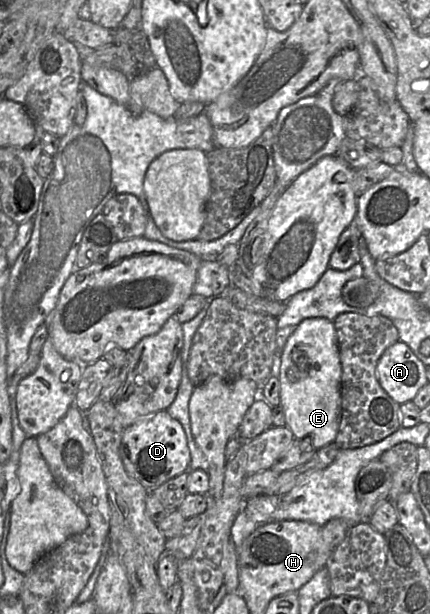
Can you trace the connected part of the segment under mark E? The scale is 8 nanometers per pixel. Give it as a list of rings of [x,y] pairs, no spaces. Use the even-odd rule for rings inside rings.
[[[323,317],[301,321],[283,348],[280,369],[280,404],[287,427],[295,438],[308,439],[318,450],[334,443],[341,418],[341,375],[334,322]]]

